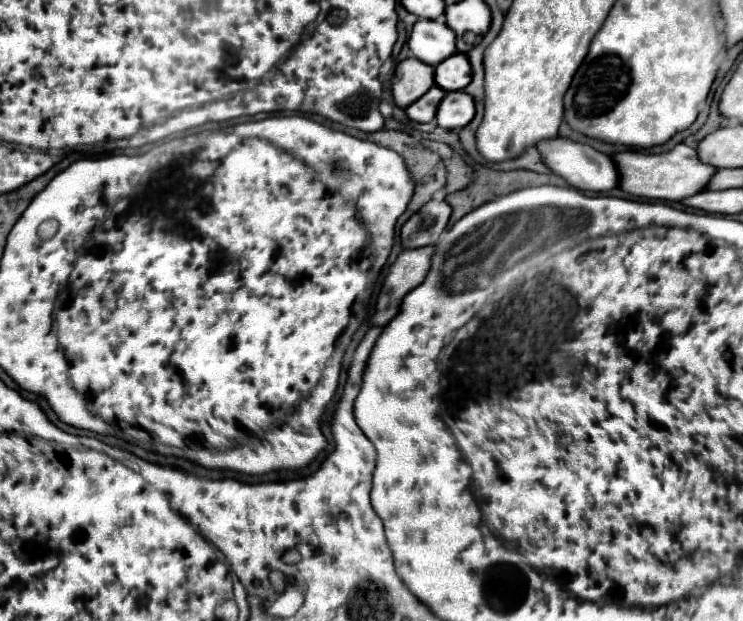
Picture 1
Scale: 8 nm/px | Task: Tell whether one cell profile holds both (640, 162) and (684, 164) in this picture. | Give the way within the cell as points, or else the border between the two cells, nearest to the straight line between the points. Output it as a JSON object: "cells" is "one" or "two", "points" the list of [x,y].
{"cells":"one","points":[[684,166]]}

